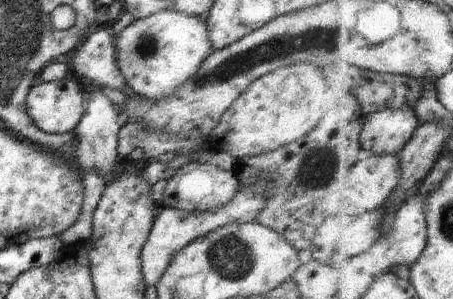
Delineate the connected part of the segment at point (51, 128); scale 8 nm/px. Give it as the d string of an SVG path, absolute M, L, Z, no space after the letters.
M60 79L33 86L26 97L26 112L48 134L71 133L79 125L83 109L83 85L76 79Z

